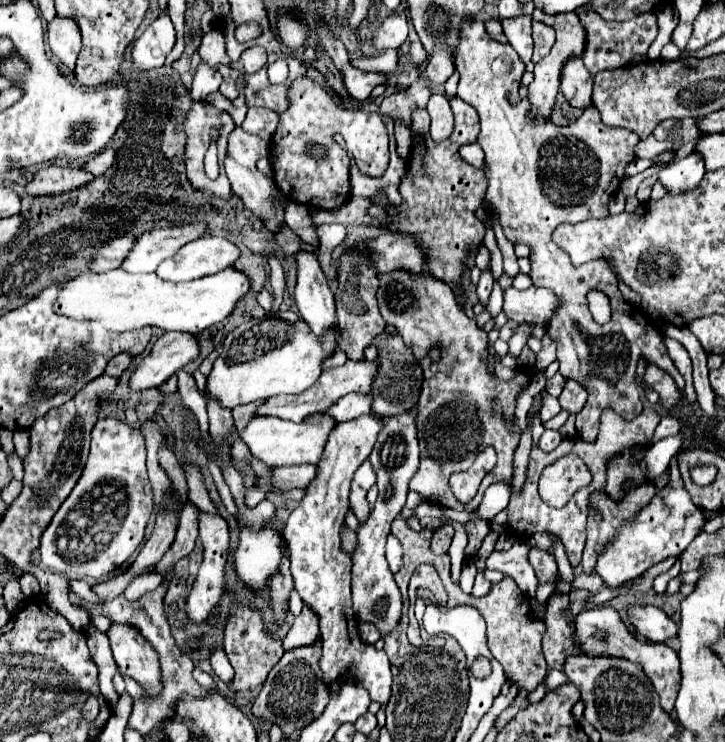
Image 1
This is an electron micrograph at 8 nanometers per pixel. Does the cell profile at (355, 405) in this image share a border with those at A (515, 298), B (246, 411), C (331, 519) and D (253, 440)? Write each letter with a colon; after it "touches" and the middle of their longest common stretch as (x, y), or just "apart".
A: apart
B: apart
C: touches (352, 419)
D: touches (329, 417)

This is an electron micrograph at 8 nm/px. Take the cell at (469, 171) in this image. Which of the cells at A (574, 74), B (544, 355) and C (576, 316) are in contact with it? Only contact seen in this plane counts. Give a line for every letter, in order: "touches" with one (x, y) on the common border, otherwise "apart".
A: apart
B: apart
C: touches (475, 111)

